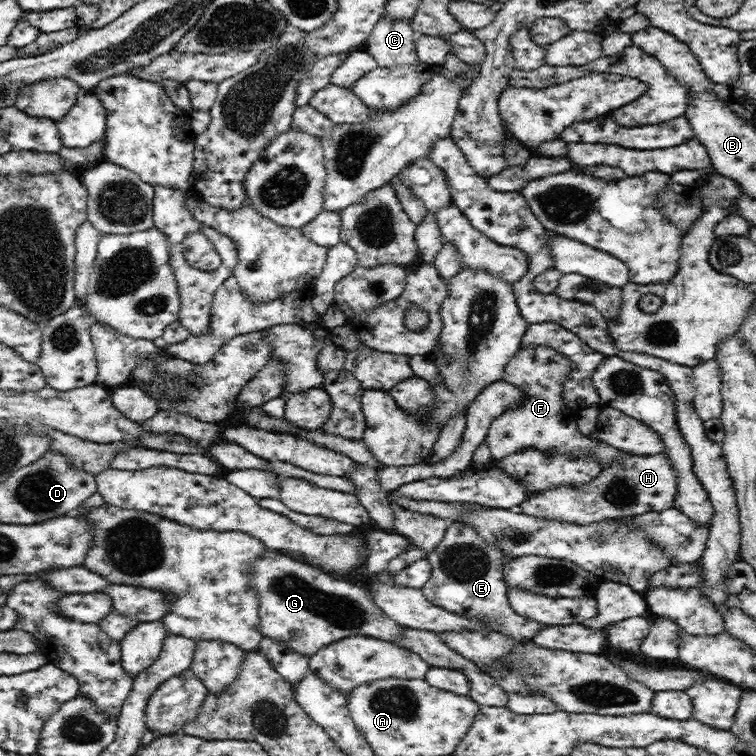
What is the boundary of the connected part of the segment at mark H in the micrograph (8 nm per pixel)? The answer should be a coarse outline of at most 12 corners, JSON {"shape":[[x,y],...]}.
{"shape":[[622,453],[588,482],[520,506],[570,522],[630,519],[673,506],[664,455]]}

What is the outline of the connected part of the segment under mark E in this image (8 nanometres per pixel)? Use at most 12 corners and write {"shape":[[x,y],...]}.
{"shape":[[454,521],[421,590],[520,643],[550,625],[510,606],[504,558]]}

